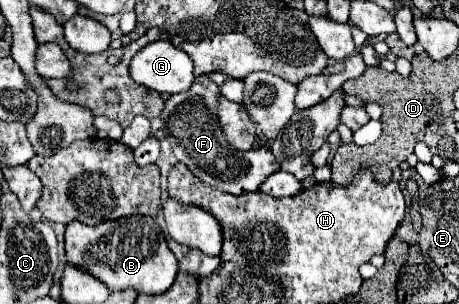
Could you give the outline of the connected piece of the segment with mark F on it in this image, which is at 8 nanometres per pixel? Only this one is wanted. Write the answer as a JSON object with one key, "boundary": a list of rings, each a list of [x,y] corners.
{"boundary":[[[207,76],[195,78],[195,86],[191,86],[189,92],[175,94],[165,102],[163,130],[167,134],[167,140],[171,142],[175,158],[183,162],[199,178],[199,182],[235,196],[255,192],[271,174],[281,170],[279,162],[269,148],[239,152],[235,146],[225,142],[217,114],[219,96],[221,90],[215,82],[211,82]]]}

